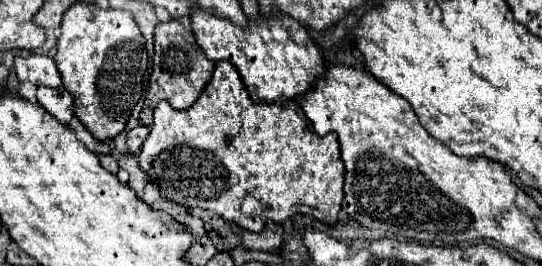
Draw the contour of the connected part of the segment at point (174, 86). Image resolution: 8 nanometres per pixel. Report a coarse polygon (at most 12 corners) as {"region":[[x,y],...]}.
{"region":[[179,20],[155,26],[155,56],[139,116],[167,100],[193,106],[213,74]]}

